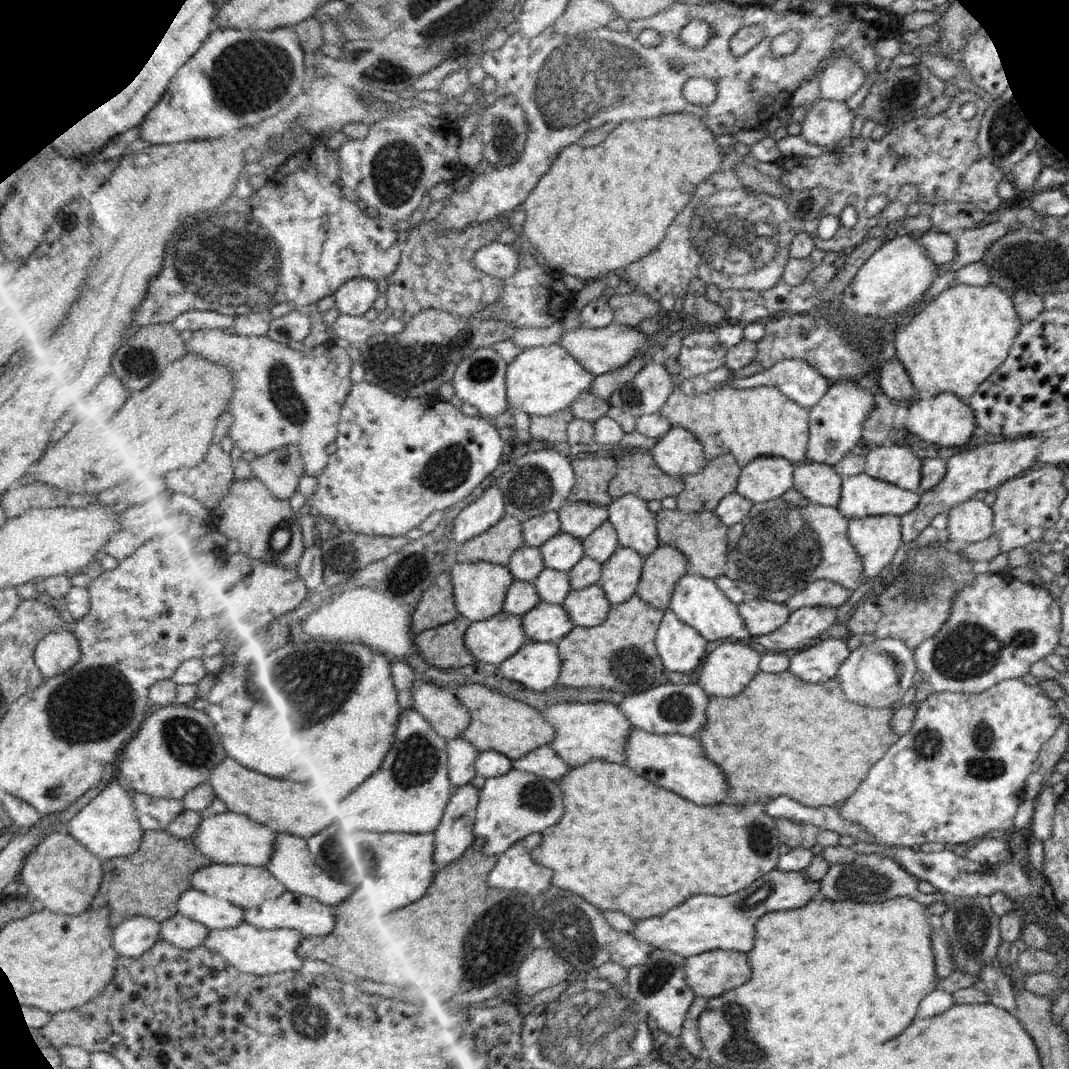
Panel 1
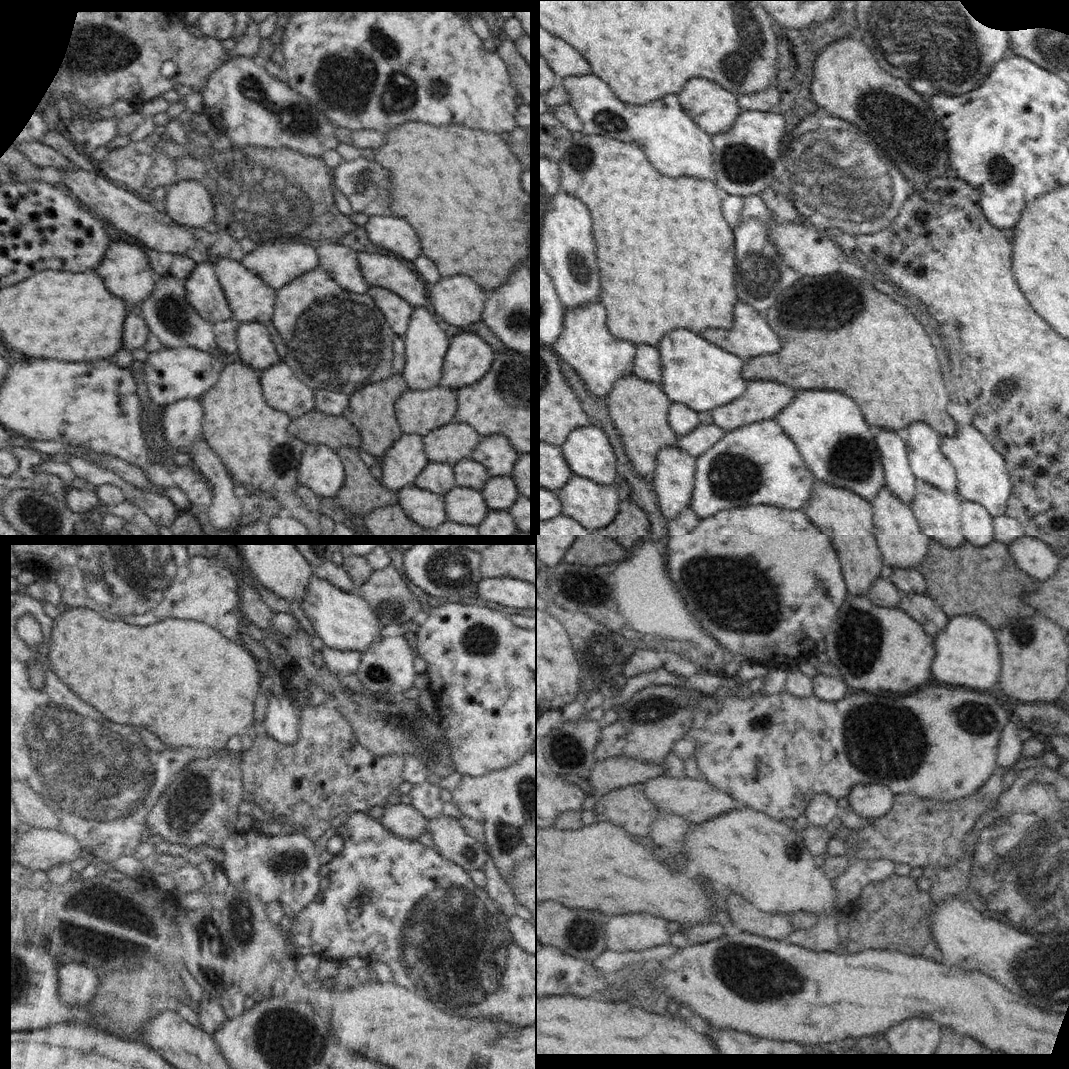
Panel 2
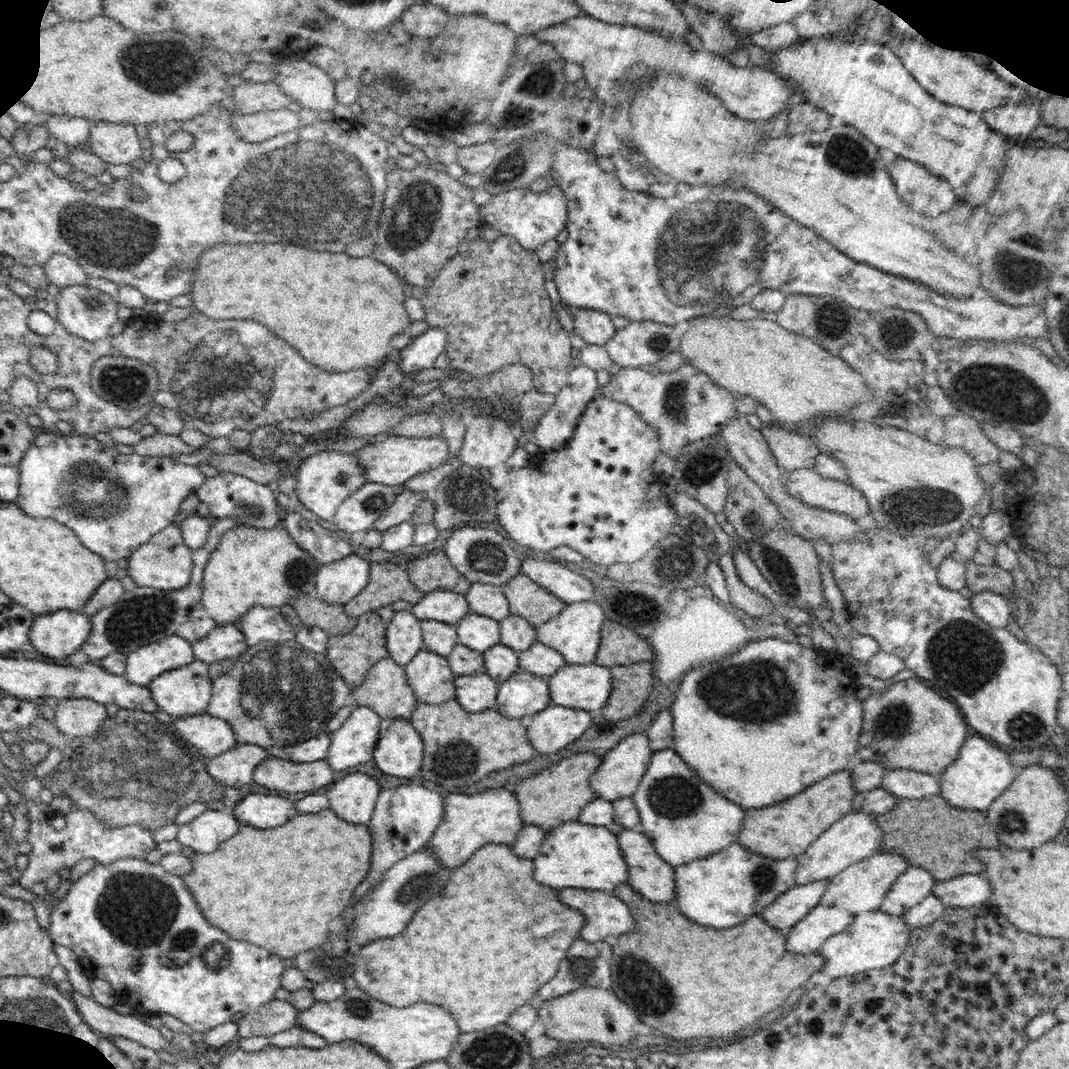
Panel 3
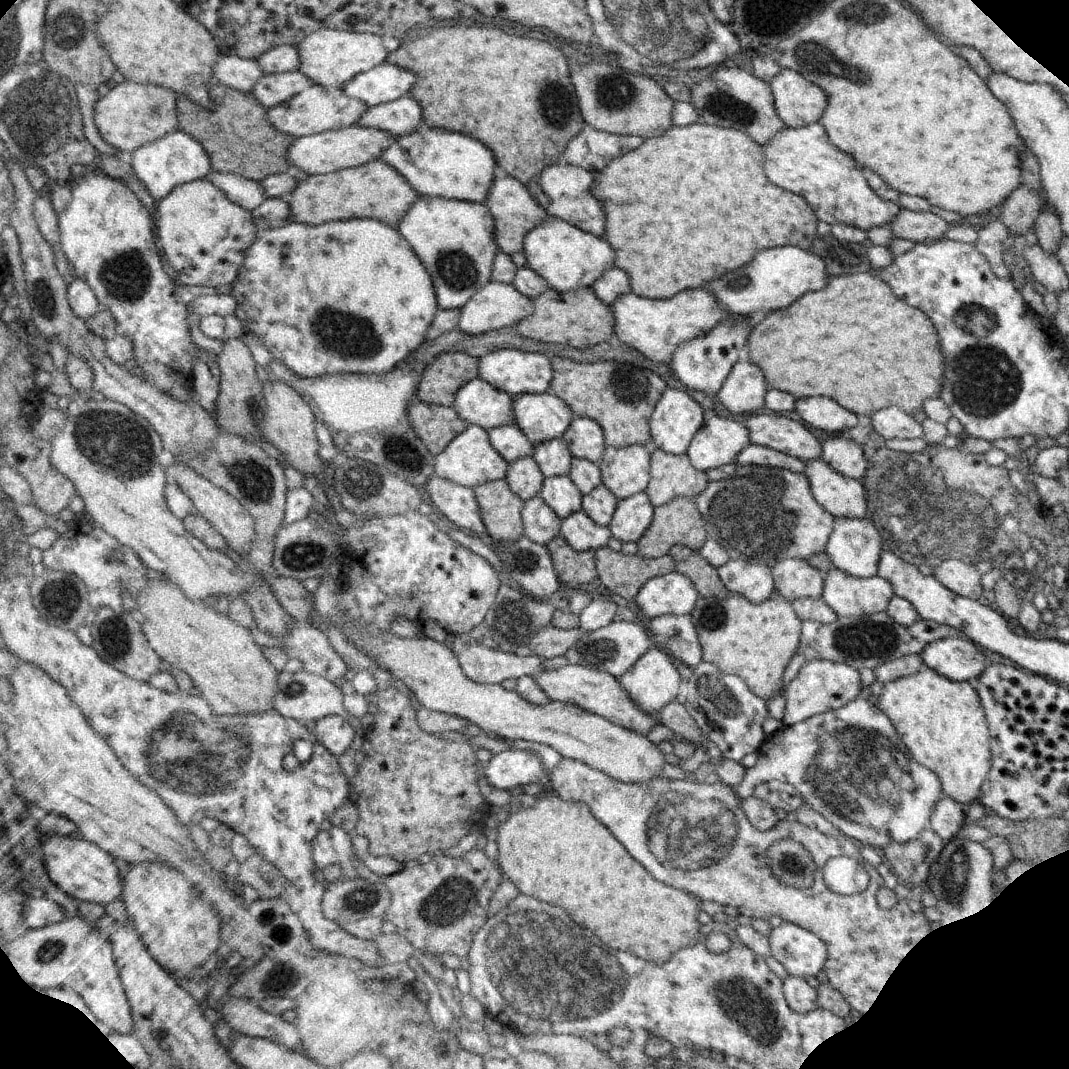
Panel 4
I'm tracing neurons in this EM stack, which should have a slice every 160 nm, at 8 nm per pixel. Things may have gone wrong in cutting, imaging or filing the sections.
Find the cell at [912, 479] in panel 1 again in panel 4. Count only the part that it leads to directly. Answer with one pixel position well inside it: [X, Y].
[846, 595]

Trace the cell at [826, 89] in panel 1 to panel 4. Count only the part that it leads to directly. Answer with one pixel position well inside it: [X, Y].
[801, 998]

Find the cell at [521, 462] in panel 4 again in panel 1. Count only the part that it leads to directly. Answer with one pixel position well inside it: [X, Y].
[526, 563]

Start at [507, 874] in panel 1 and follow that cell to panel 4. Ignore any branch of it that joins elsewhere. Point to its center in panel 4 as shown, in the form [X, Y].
[567, 188]

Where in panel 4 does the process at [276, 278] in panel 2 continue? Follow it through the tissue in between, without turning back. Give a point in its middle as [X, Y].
[840, 497]

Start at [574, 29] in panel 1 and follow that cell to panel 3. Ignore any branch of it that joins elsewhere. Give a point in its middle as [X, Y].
[254, 127]

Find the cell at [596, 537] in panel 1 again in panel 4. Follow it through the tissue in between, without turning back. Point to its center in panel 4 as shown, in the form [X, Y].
[599, 505]

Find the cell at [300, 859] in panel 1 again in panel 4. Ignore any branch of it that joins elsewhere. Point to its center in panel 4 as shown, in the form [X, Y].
[401, 117]

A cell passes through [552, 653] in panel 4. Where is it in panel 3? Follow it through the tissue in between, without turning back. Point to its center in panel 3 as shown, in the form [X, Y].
[406, 502]

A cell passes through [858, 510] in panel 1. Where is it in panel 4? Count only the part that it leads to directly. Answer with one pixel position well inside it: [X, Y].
[854, 547]

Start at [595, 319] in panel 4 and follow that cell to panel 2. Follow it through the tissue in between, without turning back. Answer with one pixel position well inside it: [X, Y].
[640, 410]

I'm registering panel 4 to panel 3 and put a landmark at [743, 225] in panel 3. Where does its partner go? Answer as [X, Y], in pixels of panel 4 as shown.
[154, 766]

